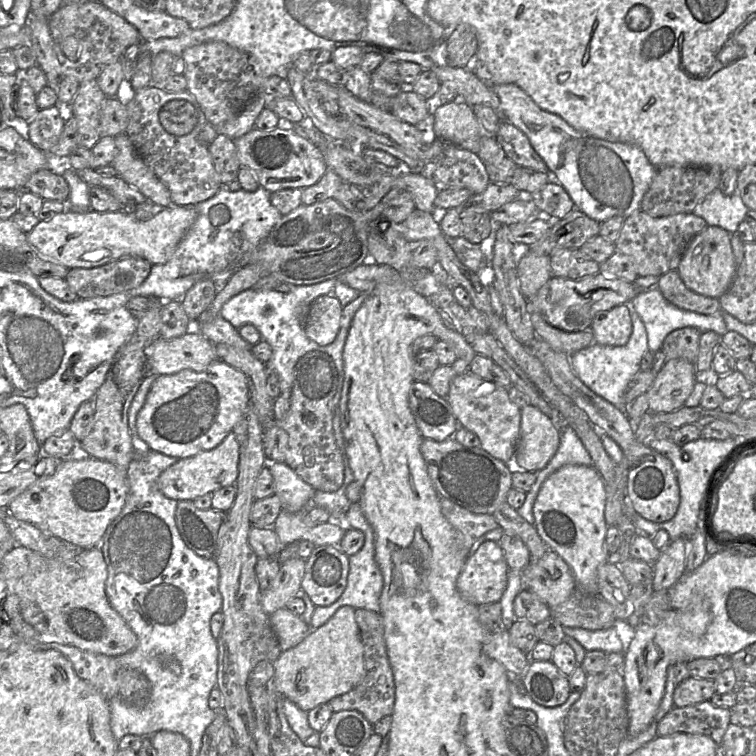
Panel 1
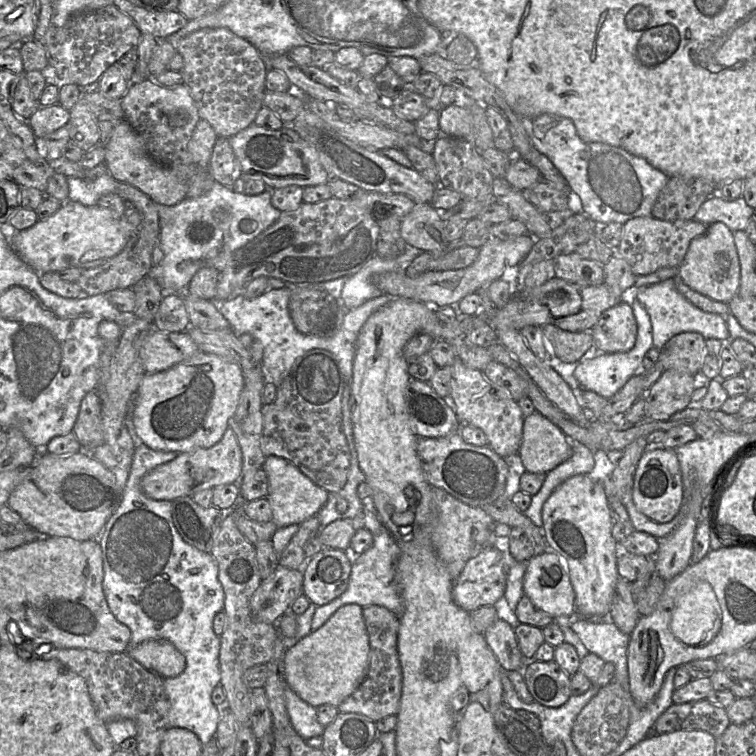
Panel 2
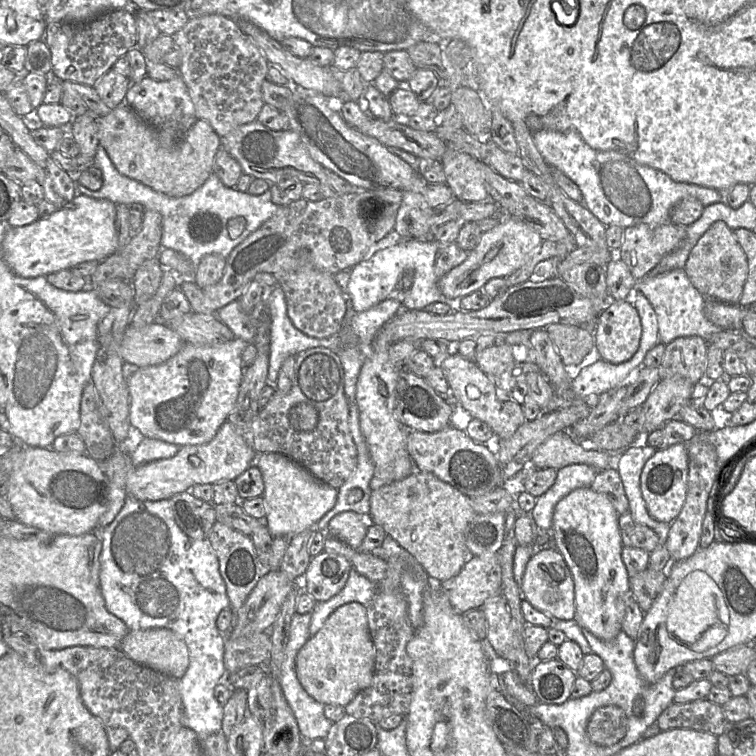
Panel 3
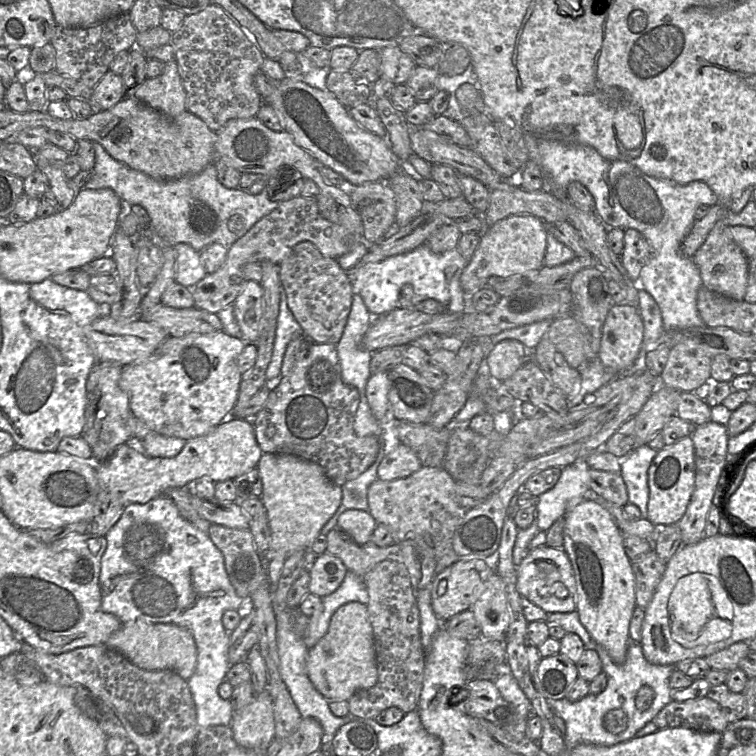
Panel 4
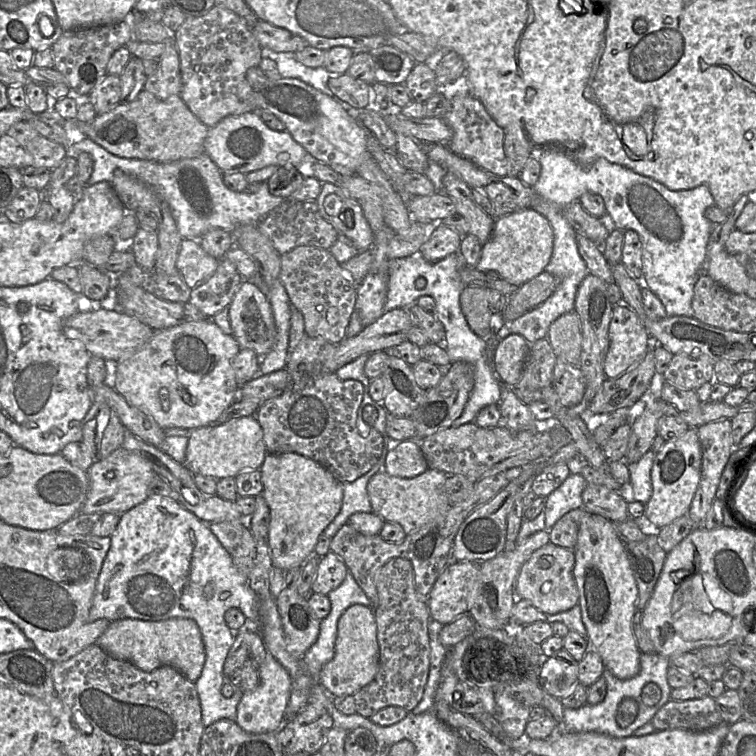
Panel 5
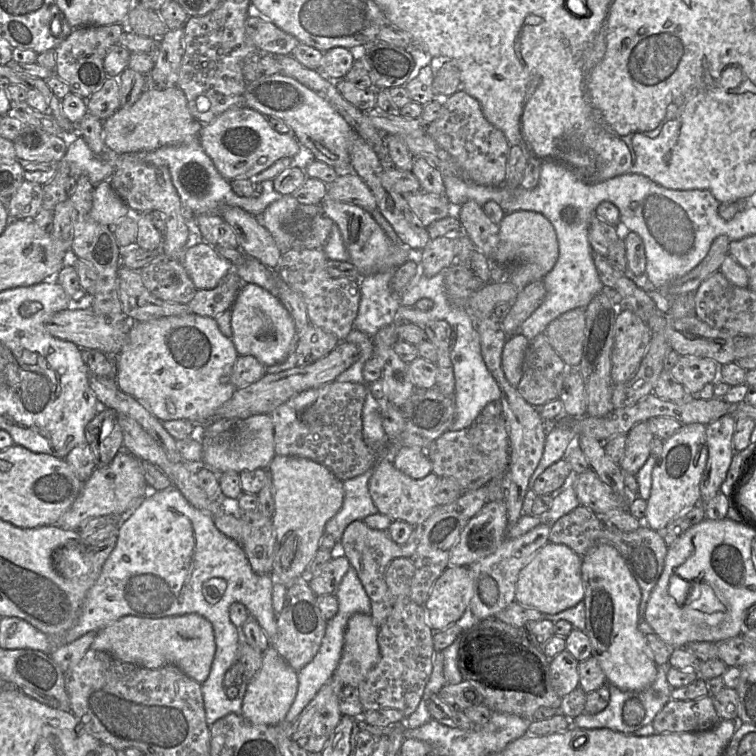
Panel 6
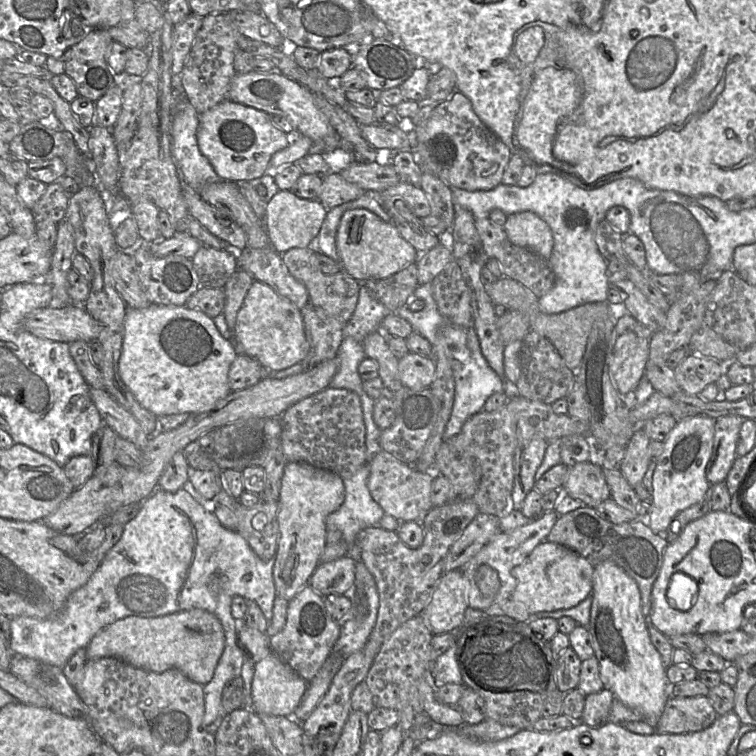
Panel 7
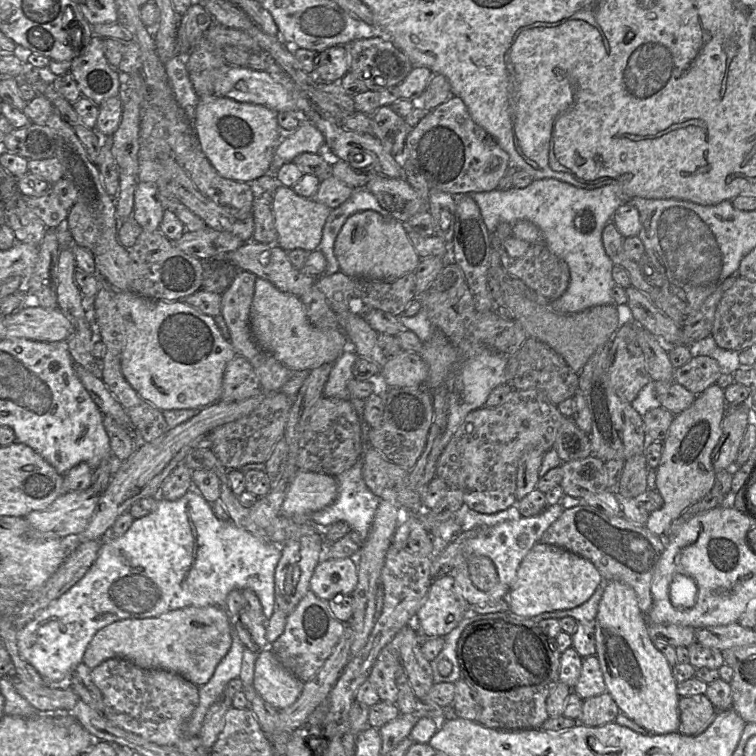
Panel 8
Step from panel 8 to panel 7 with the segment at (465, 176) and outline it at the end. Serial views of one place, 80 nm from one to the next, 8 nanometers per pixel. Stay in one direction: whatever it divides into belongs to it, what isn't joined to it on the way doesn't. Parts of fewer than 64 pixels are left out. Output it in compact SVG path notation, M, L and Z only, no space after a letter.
M457 90L450 98L436 103L431 116L414 128L417 145L412 150L414 161L423 173L430 173L449 187L468 191L490 190L501 183L504 170L511 156L510 149L477 116L470 100Z

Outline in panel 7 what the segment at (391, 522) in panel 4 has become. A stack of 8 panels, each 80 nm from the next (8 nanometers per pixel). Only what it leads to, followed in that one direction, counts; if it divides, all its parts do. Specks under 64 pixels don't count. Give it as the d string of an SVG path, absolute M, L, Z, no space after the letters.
M380 451L369 462L370 474L367 487L372 498L382 507L383 511L400 522L421 522L433 508L431 502L431 485L434 472L421 472L414 466L407 465L386 451Z

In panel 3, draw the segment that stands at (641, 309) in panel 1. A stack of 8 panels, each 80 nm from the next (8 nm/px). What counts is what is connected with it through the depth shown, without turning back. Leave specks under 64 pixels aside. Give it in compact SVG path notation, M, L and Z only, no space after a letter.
M684 269L672 270L656 277L646 276L638 282L637 291L652 305L658 320L659 341L664 345L688 336L699 336L708 340L723 330L705 317L704 304L707 298L692 285Z

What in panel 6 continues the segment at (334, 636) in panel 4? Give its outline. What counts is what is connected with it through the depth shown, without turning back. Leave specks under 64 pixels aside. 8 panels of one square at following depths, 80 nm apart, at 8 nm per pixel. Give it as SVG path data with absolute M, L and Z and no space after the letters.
M355 613L347 623L341 657L332 681L358 687L380 658L378 631L371 614Z

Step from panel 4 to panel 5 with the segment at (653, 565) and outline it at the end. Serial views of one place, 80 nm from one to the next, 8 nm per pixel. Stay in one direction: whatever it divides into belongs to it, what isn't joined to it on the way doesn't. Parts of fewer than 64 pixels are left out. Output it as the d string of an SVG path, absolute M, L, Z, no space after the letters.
M655 534L646 535L639 542L624 544L638 588L636 610L643 610L652 595L667 553L658 544Z

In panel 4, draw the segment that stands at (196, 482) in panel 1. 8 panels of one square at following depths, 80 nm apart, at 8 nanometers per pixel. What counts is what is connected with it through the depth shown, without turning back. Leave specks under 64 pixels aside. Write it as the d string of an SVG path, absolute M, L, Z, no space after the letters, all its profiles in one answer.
M230 416L207 435L190 439L182 451L173 458L149 457L143 452L120 445L105 461L95 463L99 491L106 493L113 504L126 507L130 504L144 504L159 497L170 488L186 488L197 479L206 478L221 482L234 480L253 468L263 452L257 443L252 419Z

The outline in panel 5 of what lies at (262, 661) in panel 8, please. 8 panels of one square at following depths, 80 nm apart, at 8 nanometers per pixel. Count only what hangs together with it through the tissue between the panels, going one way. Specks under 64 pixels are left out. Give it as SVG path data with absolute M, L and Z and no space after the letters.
M267 652L259 666L259 684L250 691L243 692L237 707L236 723L246 732L259 734L277 732L285 722L285 709L288 705L293 678L278 660Z

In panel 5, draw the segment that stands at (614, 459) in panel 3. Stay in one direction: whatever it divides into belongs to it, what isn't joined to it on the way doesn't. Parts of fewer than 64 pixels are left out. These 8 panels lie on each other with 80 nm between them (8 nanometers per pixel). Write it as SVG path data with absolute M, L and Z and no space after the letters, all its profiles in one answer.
M652 450L646 452L637 462L628 464L630 479L627 484L622 484L624 489L623 497L627 503L638 501L646 505L652 496L651 469L656 453Z

